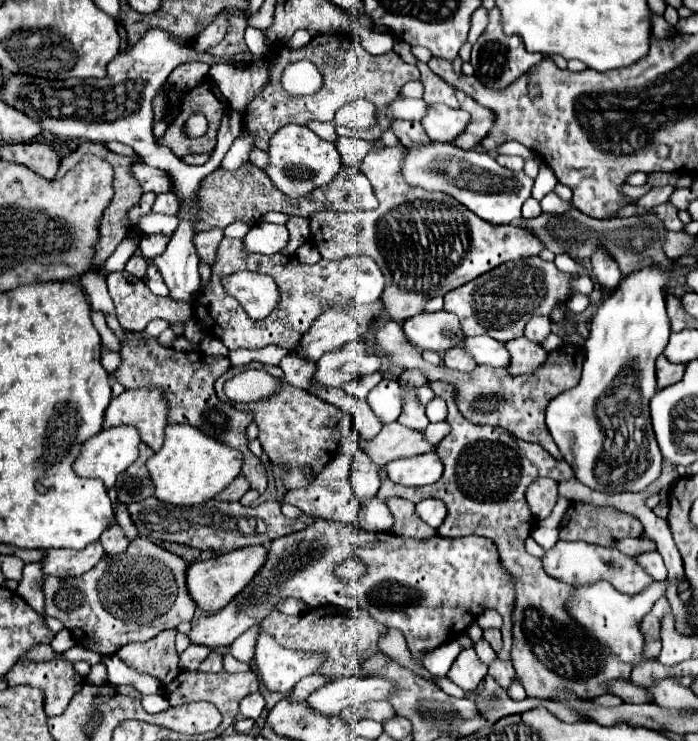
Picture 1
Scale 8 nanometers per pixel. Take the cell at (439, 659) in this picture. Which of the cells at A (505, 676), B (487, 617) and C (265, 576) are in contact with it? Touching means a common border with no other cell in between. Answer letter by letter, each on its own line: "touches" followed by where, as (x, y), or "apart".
A: apart
B: apart
C: touches (436, 647)

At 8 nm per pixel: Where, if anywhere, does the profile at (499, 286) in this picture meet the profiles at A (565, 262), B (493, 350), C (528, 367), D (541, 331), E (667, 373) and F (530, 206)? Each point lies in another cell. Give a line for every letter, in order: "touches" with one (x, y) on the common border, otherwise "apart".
A: touches (561, 270)
B: touches (489, 336)
C: touches (514, 338)
D: touches (531, 319)
E: apart
F: apart

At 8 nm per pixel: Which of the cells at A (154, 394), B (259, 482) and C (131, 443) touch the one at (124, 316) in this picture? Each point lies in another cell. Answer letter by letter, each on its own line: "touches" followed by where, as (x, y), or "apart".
A: apart
B: touches (126, 328)
C: apart

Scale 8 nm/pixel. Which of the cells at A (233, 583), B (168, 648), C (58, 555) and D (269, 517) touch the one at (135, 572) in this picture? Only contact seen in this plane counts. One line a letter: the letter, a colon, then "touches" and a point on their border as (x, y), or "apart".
A: touches (187, 587)
B: touches (145, 640)
C: touches (77, 575)
D: touches (147, 538)

